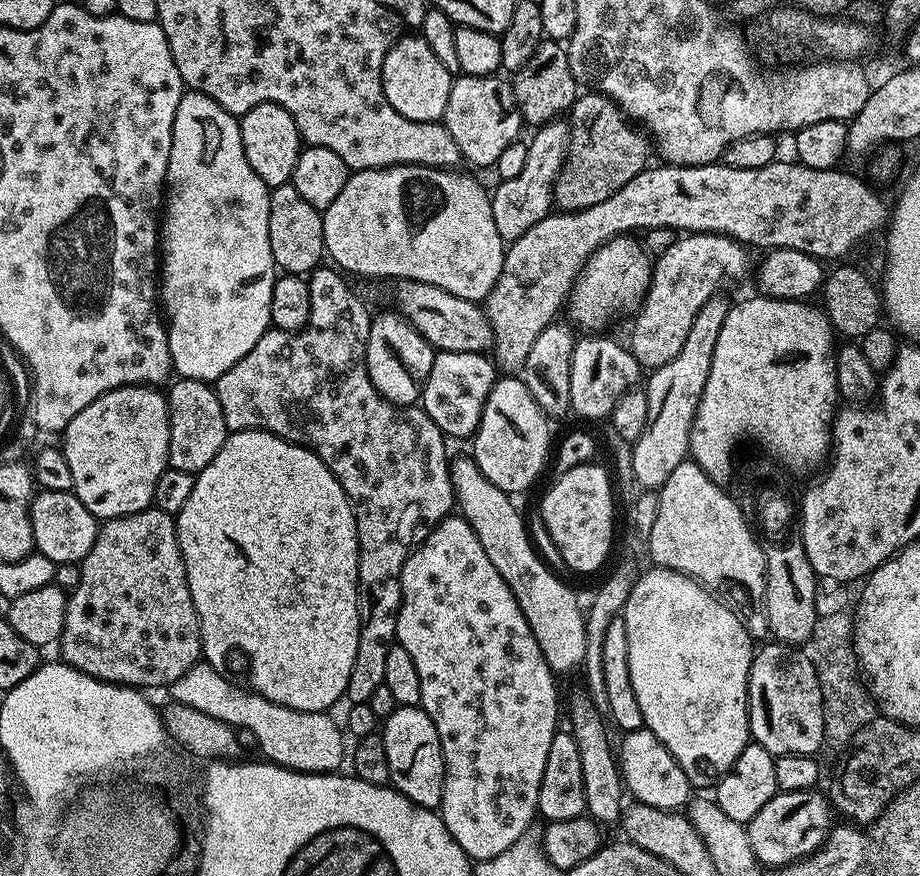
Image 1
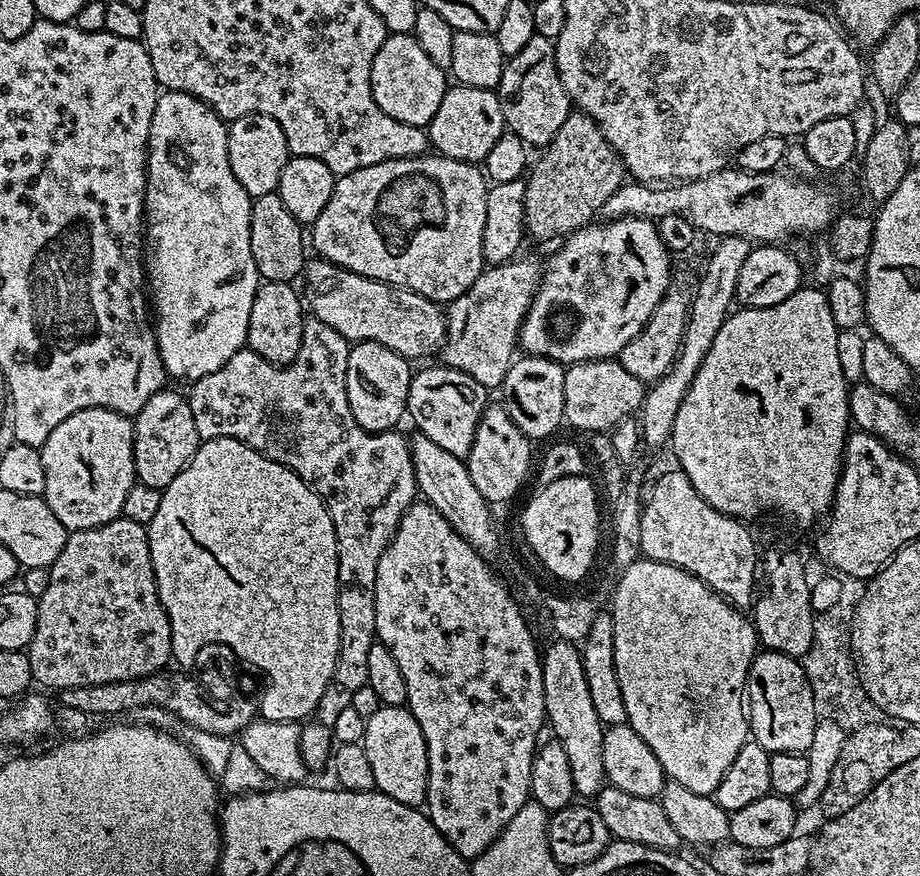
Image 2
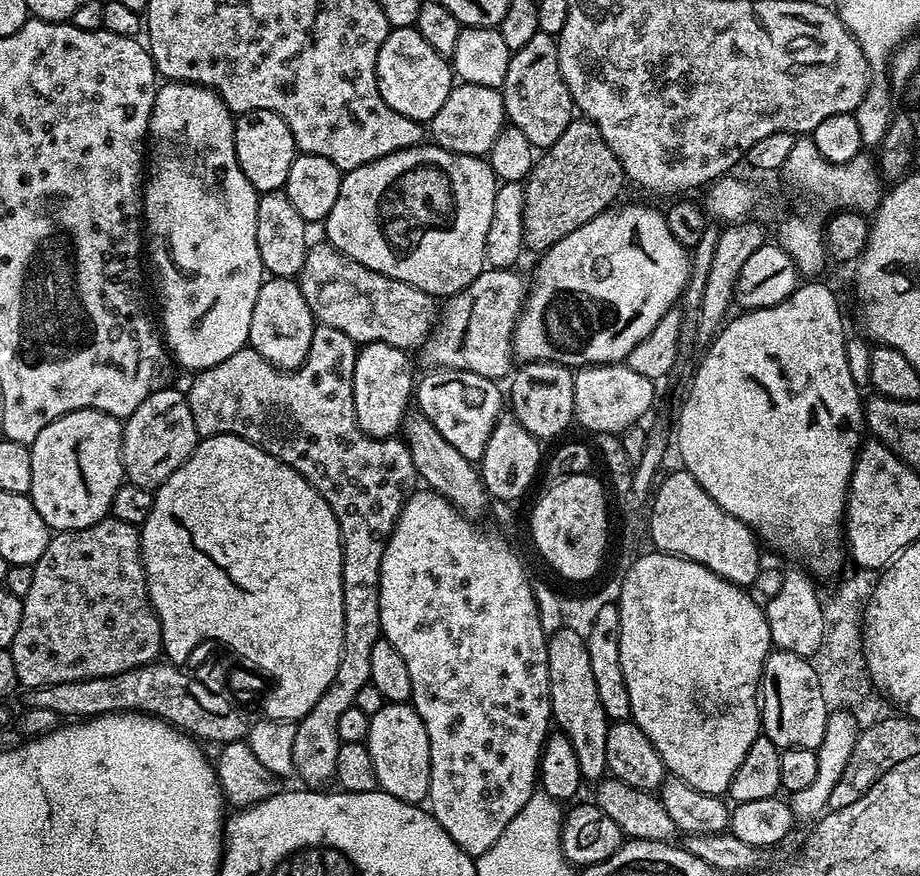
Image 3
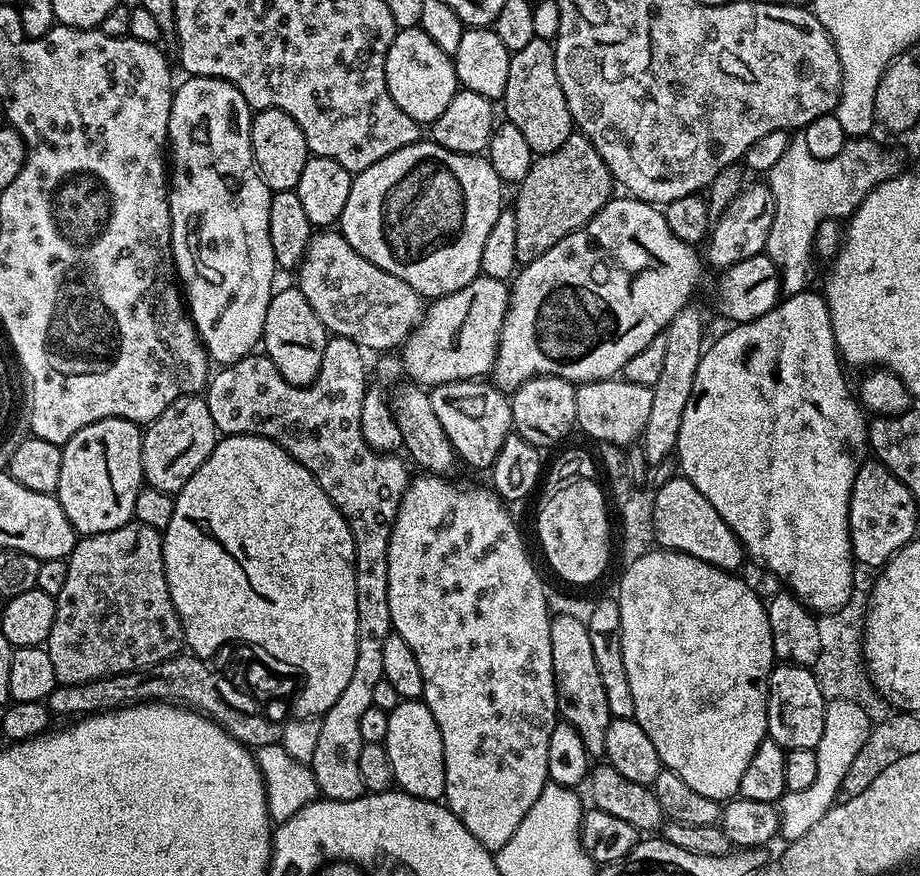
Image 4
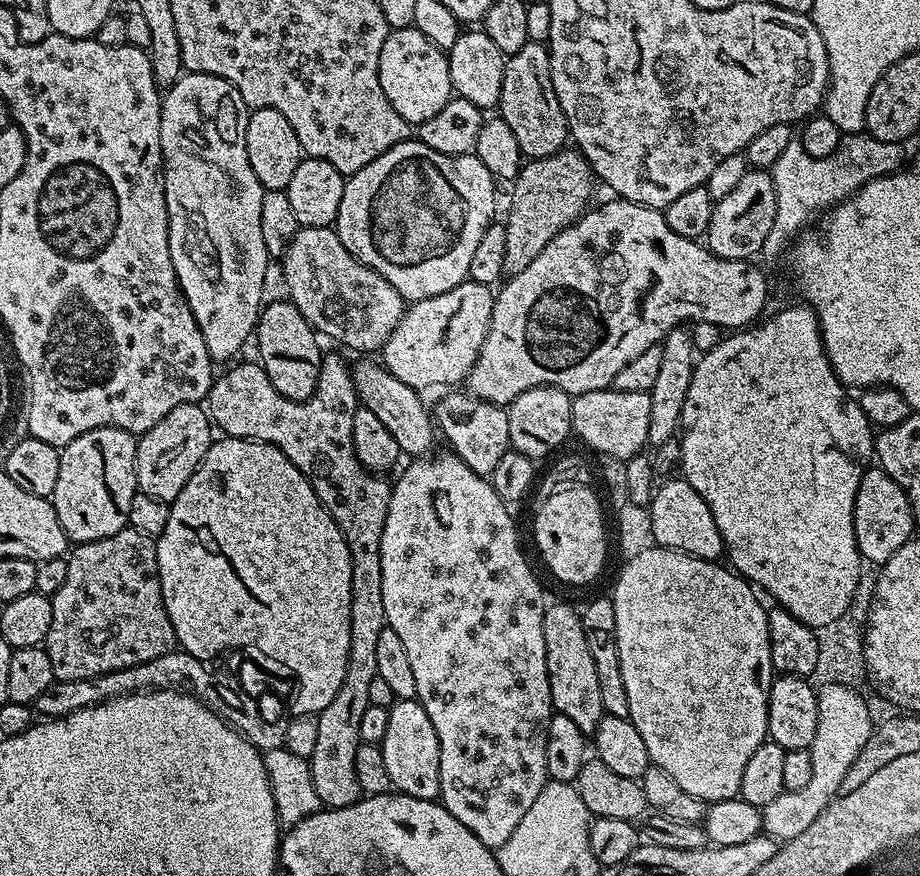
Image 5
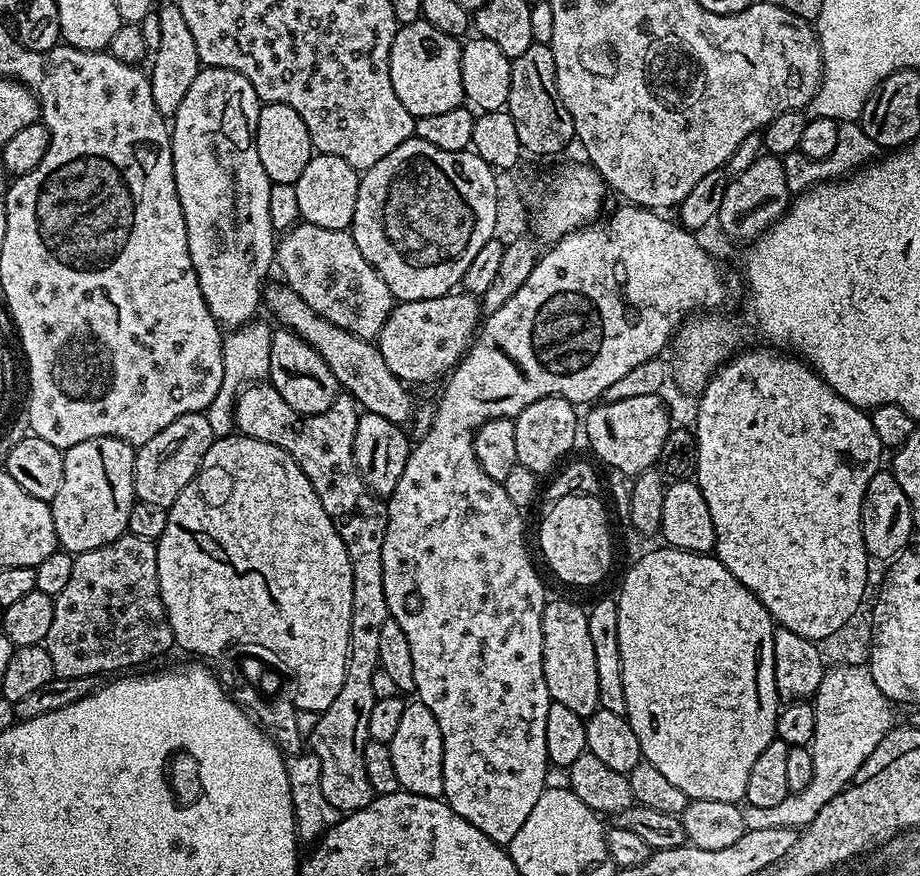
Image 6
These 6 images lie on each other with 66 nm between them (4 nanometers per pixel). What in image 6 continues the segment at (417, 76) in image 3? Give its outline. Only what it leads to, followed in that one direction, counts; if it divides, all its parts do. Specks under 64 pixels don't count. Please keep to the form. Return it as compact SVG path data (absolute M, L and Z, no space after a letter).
M417 22L397 27L386 57L386 80L390 88L392 84L397 102L412 118L446 114L446 110L461 107L464 91L459 77L460 49L457 37L437 31L432 24Z

